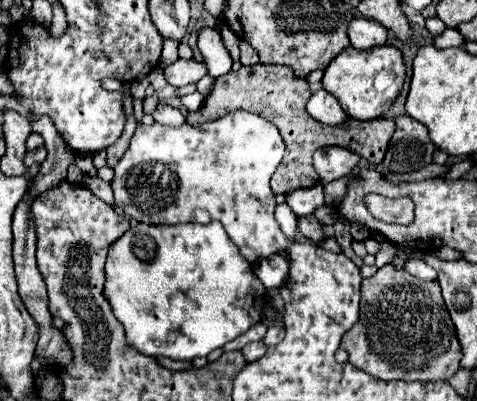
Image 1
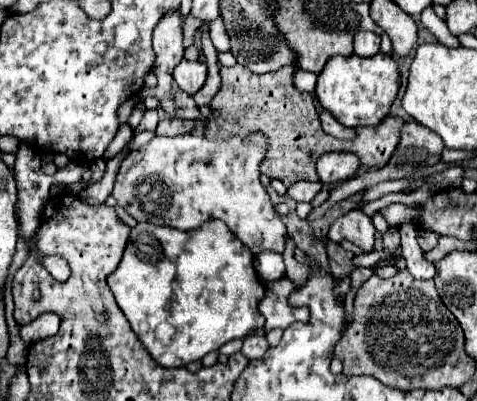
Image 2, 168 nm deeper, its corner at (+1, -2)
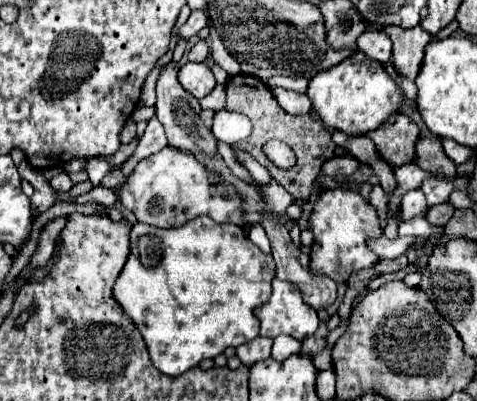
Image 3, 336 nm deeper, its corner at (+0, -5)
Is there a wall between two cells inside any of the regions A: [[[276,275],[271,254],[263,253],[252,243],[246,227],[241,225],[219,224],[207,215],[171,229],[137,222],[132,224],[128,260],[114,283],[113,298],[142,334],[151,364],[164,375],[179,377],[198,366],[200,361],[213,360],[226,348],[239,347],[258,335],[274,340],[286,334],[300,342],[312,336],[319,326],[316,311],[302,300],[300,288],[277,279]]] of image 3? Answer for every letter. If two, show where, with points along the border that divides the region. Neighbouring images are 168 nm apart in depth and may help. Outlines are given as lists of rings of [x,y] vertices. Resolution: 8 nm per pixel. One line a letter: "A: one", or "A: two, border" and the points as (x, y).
A: two, border (275, 277), (270, 284), (271, 293), (269, 298), (254, 311), (260, 323), (259, 334)

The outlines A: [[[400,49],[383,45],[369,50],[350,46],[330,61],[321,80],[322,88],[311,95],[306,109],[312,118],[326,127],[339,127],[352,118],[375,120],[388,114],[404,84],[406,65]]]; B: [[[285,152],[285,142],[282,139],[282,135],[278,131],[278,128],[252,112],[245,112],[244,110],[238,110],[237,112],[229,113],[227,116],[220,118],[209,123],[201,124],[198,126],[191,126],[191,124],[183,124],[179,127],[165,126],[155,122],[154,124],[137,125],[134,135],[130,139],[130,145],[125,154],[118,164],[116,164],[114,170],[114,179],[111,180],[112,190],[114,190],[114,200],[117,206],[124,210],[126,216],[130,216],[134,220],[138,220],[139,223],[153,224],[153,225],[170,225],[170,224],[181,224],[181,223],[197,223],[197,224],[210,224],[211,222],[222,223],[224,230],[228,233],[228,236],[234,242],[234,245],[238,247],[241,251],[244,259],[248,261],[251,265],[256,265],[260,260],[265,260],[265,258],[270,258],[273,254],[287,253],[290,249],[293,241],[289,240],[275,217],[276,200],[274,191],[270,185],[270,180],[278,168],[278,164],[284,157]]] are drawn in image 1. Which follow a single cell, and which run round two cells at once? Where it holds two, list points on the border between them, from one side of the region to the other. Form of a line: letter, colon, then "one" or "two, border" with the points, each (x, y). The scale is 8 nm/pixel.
A: two, border (322, 87), (337, 101), (341, 109), (349, 117)
B: one

